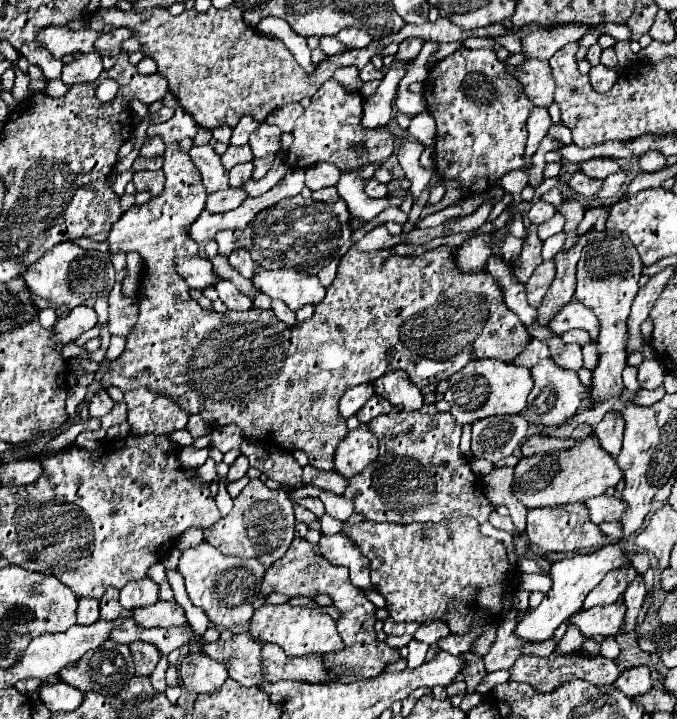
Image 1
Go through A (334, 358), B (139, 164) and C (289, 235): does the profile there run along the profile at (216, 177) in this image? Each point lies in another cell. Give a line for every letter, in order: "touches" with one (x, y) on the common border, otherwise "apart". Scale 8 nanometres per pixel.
A: touches (199, 172)
B: apart
C: apart

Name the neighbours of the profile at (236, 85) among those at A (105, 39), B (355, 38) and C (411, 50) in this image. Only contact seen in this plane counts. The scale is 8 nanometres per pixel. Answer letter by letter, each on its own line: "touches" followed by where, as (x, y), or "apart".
A: touches (126, 27)
B: touches (363, 47)
C: touches (414, 36)

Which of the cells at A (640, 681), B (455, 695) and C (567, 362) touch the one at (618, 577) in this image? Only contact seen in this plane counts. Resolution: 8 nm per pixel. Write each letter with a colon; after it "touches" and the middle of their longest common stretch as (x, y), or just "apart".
A: apart
B: apart
C: apart

